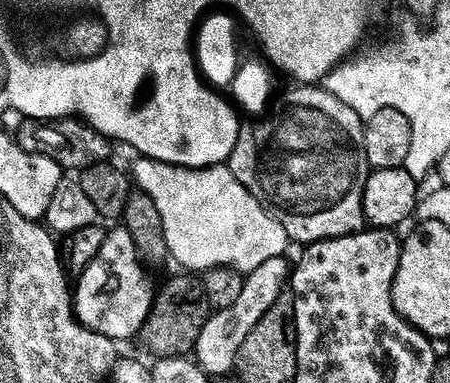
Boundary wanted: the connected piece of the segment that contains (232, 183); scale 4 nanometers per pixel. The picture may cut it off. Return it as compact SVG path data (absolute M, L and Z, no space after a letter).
M143 156L135 160L137 162L130 169L131 177L139 193L154 200L158 216L162 216L171 261L185 266L185 271L207 272L224 266L247 276L266 260L289 253L290 239L286 228L268 215L266 208L262 208L242 184L238 184L227 165L191 170Z

